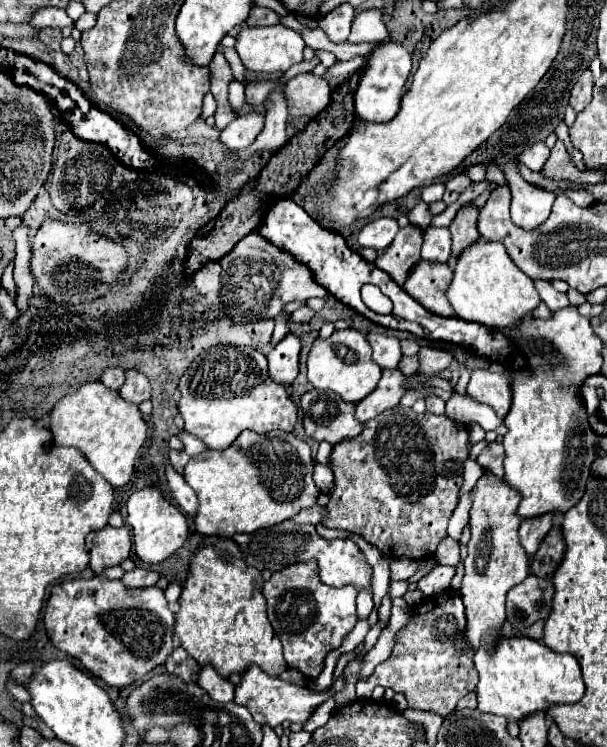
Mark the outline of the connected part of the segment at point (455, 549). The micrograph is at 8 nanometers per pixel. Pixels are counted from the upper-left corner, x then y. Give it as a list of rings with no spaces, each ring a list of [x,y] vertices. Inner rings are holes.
[[[445,538],[437,552],[435,552],[435,558],[439,564],[447,564],[447,566],[457,566],[459,564],[459,542],[451,540],[451,538]]]

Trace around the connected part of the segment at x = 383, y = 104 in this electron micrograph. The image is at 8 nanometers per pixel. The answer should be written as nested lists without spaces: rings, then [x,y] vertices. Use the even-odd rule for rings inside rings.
[[[387,38],[379,42],[371,54],[365,58],[365,66],[361,70],[359,86],[355,92],[355,112],[361,120],[367,122],[387,122],[399,110],[399,100],[405,94],[405,82],[411,70],[411,56],[401,42],[395,38]]]

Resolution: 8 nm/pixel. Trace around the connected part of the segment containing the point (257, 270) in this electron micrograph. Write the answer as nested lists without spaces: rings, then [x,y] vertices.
[[[257,232],[243,236],[233,246],[233,250],[219,260],[219,264],[223,266],[223,272],[221,272],[221,310],[227,316],[231,316],[231,320],[235,320],[237,324],[245,324],[249,320],[255,322],[255,320],[263,320],[263,318],[275,318],[281,312],[281,308],[293,300],[307,300],[313,296],[325,298],[327,296],[327,290],[315,282],[315,276],[307,266],[303,266],[293,256],[289,256],[287,252],[283,252],[277,246],[273,246],[271,242],[267,242]]]

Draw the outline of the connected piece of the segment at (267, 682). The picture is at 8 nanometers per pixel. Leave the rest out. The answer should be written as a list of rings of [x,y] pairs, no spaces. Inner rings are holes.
[[[249,666],[241,674],[241,682],[235,686],[235,702],[247,706],[251,716],[255,718],[255,722],[269,724],[271,728],[281,726],[285,720],[303,724],[313,714],[313,710],[319,704],[323,704],[329,696],[331,696],[329,690],[325,690],[321,694],[311,694],[305,686],[295,686],[291,682],[277,678],[277,676],[269,676],[263,670],[259,670],[259,666]]]

